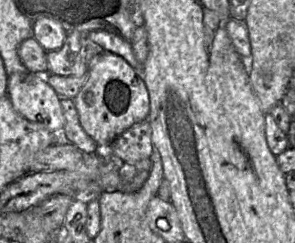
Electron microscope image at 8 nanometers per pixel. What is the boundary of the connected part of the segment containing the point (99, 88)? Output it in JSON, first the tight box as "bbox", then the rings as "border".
{"bbox":[74,51,150,149],"border":[[[108,51],[93,60],[74,104],[83,129],[103,149],[132,125],[148,119],[150,112],[149,93],[143,79],[125,59]]]}

